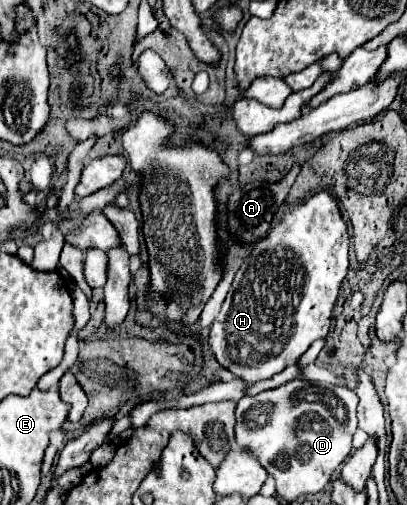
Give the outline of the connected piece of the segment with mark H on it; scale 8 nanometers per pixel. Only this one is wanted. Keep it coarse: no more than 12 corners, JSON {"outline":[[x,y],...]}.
{"outline":[[329,192],[253,244],[209,344],[259,382],[325,338],[349,270]]}

